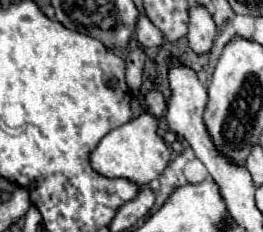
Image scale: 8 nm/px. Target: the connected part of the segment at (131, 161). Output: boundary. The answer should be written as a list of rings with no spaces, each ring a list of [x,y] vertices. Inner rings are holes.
[[[149,92],[143,98],[143,114],[139,118],[133,118],[131,122],[111,130],[101,142],[99,146],[93,150],[91,154],[91,166],[97,174],[105,176],[105,178],[127,178],[133,184],[139,186],[147,186],[151,180],[159,178],[161,172],[165,170],[171,152],[165,144],[163,138],[157,136],[157,126],[159,126],[159,118],[165,110],[165,100],[159,92]]]

